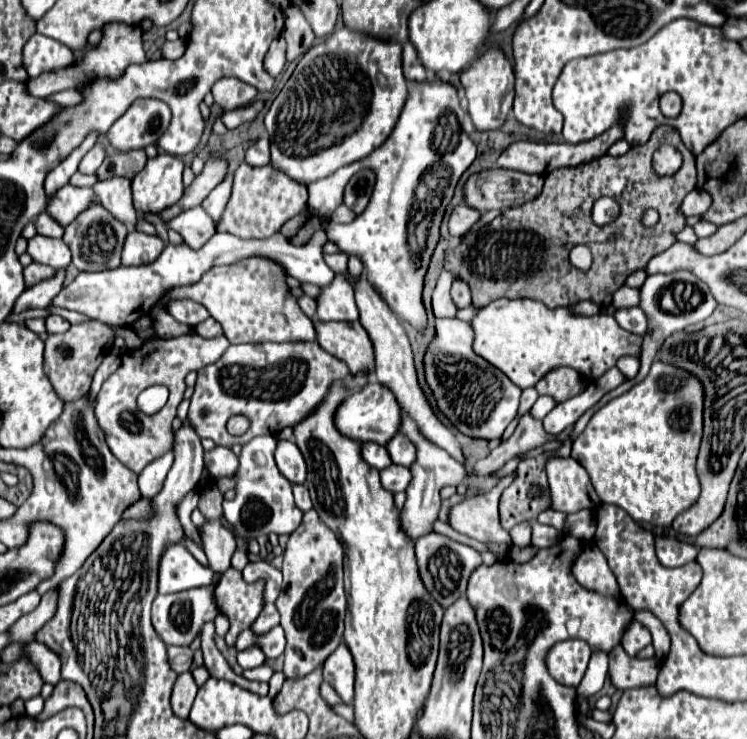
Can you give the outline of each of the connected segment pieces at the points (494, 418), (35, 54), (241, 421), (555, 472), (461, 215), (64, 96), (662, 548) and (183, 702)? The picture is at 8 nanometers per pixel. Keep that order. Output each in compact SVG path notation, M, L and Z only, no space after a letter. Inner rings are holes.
M457 317L437 319L437 337L425 353L425 377L443 415L463 433L475 439L495 439L513 421L521 389L497 367L473 351L473 327Z
M35 33L23 49L23 65L31 77L37 77L45 71L57 71L75 65L75 53L67 45Z
M235 417L233 421L227 423L227 427L229 427L229 433L233 433L233 435L243 435L243 433L247 431L247 427L249 427L249 421L247 421L245 417Z
M549 457L545 471L555 511L575 513L579 509L591 509L599 499L593 493L587 471L573 457Z
M457 205L451 213L451 219L449 219L449 231L453 237L461 237L467 231L471 231L471 227L479 219L481 219L481 213L477 209L467 207L467 205Z
M67 89L67 91L59 91L47 97L47 101L53 101L57 105L71 105L71 103L79 103L81 101L81 93L77 89Z
M667 536L655 538L655 551L663 567L683 567L695 561L697 557L697 547L683 543L679 539L669 539Z
M181 673L175 681L173 687L173 697L171 697L171 705L173 705L173 713L181 719L185 719L189 715L189 709L193 705L193 699L197 695L197 683L193 679L191 673Z

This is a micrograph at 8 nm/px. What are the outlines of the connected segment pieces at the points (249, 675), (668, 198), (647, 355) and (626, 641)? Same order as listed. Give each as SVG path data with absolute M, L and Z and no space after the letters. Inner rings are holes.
M261 665L261 667L255 667L255 669L249 669L249 671L243 671L243 677L245 679L251 679L251 681L269 681L273 675L273 669L267 667L267 665Z
M663 127L657 129L647 143L631 147L623 157L603 155L599 159L593 159L577 167L563 167L551 171L545 177L543 193L533 203L505 209L481 233L469 233L453 251L447 251L445 269L451 269L455 277L461 277L471 285L473 305L477 309L501 297L507 299L529 297L529 299L543 301L547 307L571 305L571 301L591 301L599 307L611 305L613 293L625 283L625 279L637 269L643 269L653 255L669 249L677 241L677 233L685 227L685 215L681 213L679 205L683 203L685 195L697 187L695 155L685 145L675 141L671 137L673 133L669 131L673 129L663 129ZM667 141L675 143L675 147L681 151L683 165L675 175L657 175L653 169L653 153L659 149L659 145ZM605 195L613 197L621 205L621 215L617 217L617 221L605 227L597 227L591 221L591 207L599 197ZM647 209L655 209L659 213L659 221L653 227L643 225L643 215ZM575 245L587 245L591 249L593 265L589 271L579 271L569 263L569 251Z
M677 271L673 275L651 275L651 277L647 277L647 281L641 287L641 309L645 311L645 315L649 319L649 335L643 339L641 371L639 371L639 375L633 381L625 381L625 383L622 383L619 387L604 395L597 404L587 410L574 425L570 436L572 440L575 440L583 432L590 418L598 409L611 399L627 392L633 385L639 383L641 379L645 379L645 375L649 373L649 367L651 367L653 359L657 357L661 345L665 343L665 339L671 333L683 331L685 327L689 327L693 323L705 321L717 309L717 299L713 297L713 293L709 291L709 287L703 281L693 279L693 275L689 275L687 271Z
M637 621L631 623L631 627L627 629L627 633L623 635L623 641L621 641L623 649L625 649L631 657L635 657L635 655L637 655L643 647L647 647L649 643L651 643L649 631L647 631L641 623L637 623Z

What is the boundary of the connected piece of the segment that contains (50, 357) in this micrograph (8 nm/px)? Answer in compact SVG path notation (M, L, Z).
M85 321L79 325L73 325L63 335L49 335L45 339L45 375L53 383L57 395L63 401L79 399L83 393L89 391L93 373L99 367L99 357L105 359L105 355L111 351L115 339L115 331L111 325L105 325L101 321Z

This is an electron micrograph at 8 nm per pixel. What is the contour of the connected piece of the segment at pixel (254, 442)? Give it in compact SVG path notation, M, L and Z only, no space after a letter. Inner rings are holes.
M271 435L251 439L249 443L243 445L243 451L239 455L239 471L235 475L237 495L233 501L223 501L223 515L235 527L235 533L239 535L237 551L233 553L233 559L231 559L231 567L237 571L243 571L243 567L247 565L247 547L245 547L241 535L247 539L253 539L259 535L269 535L269 533L291 535L303 519L303 511L297 509L297 505L293 501L291 483L277 471L277 465L273 459L275 447L277 447L277 439Z

